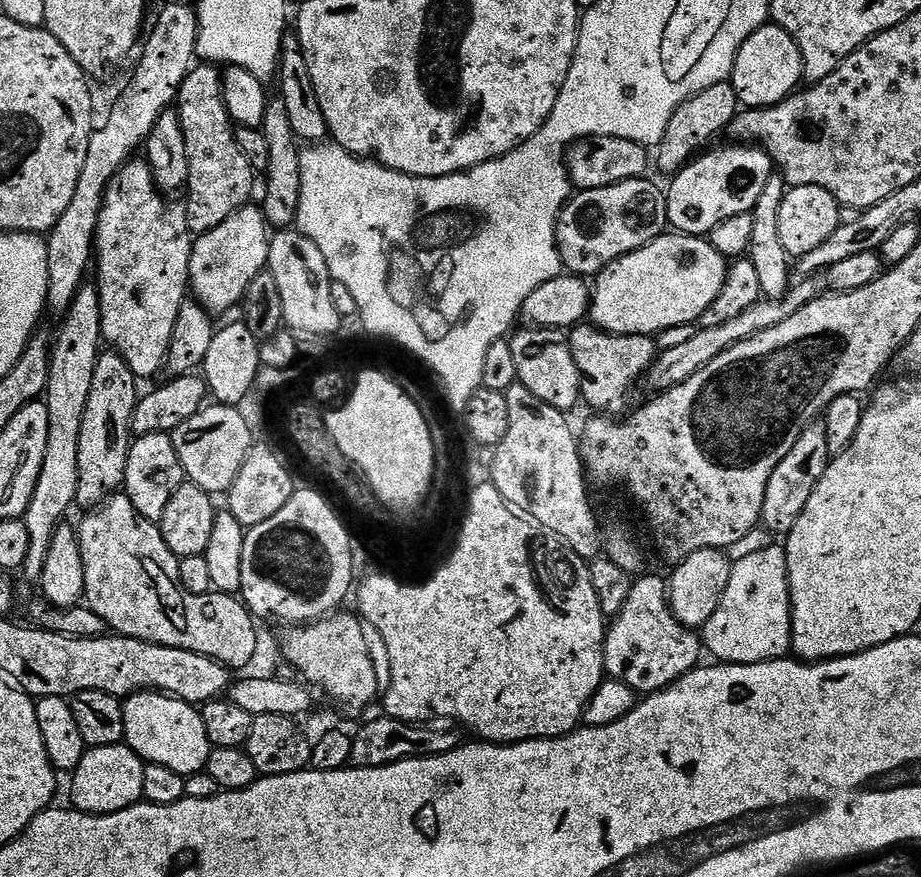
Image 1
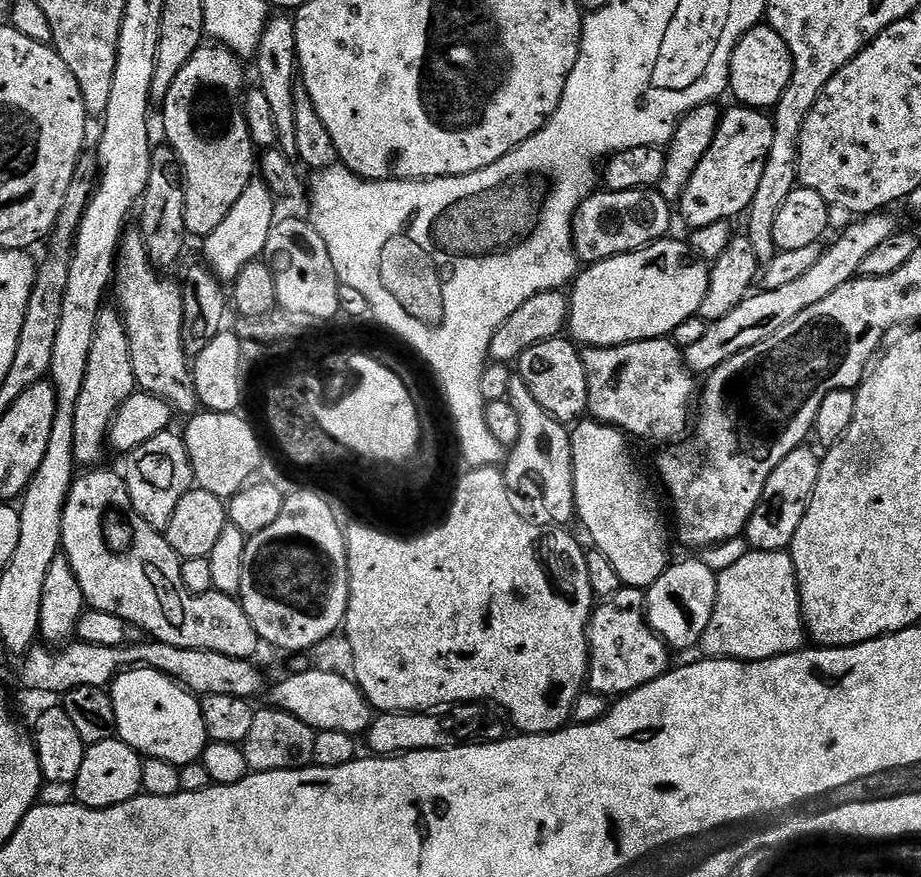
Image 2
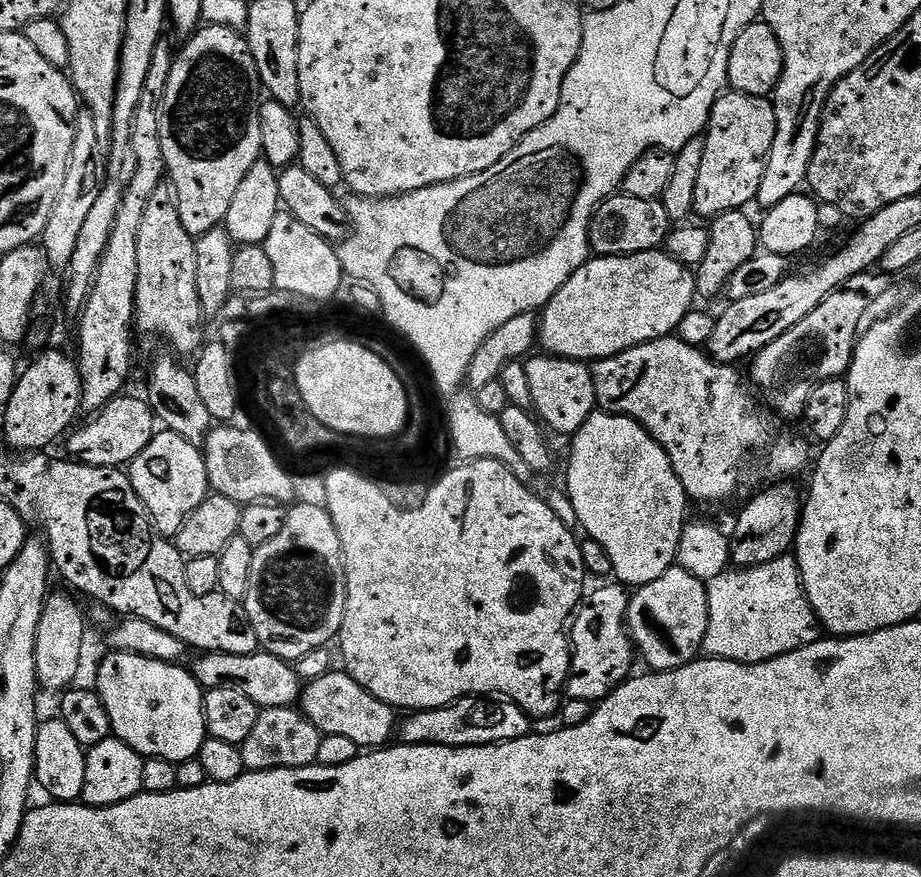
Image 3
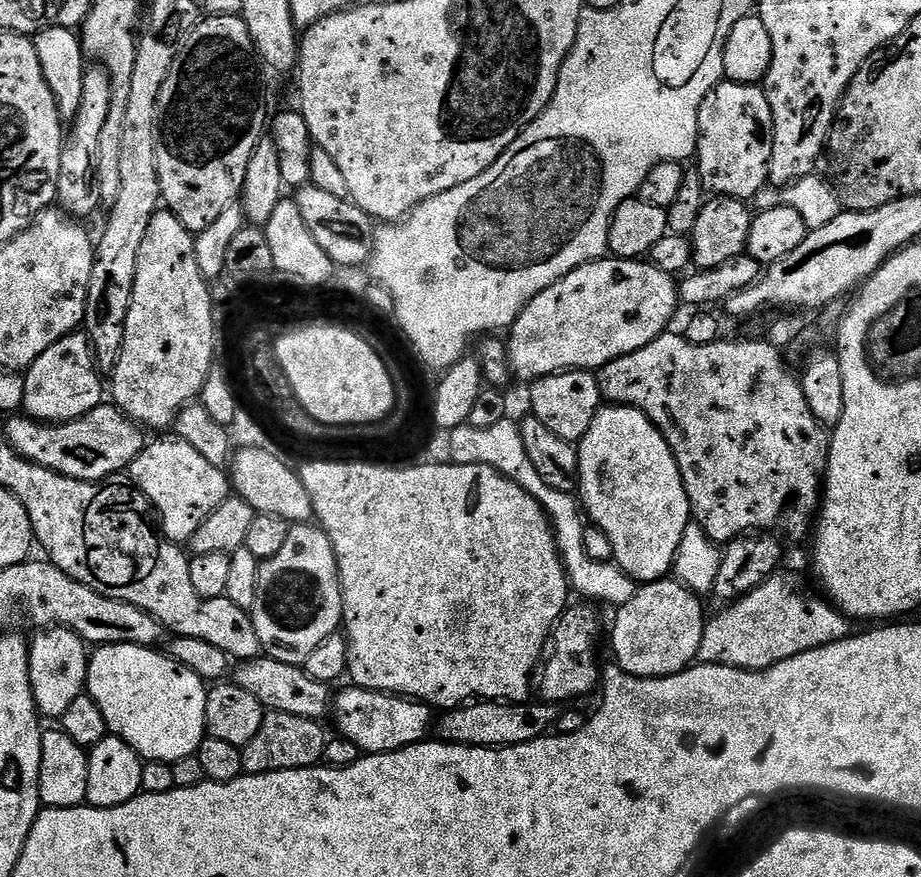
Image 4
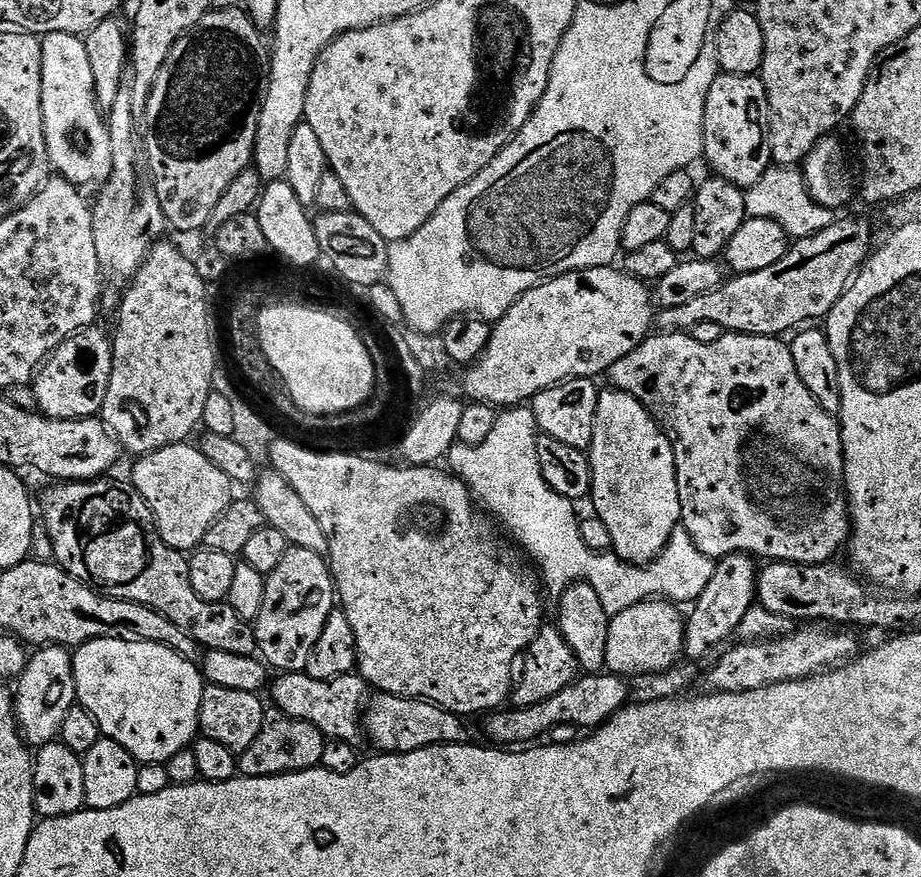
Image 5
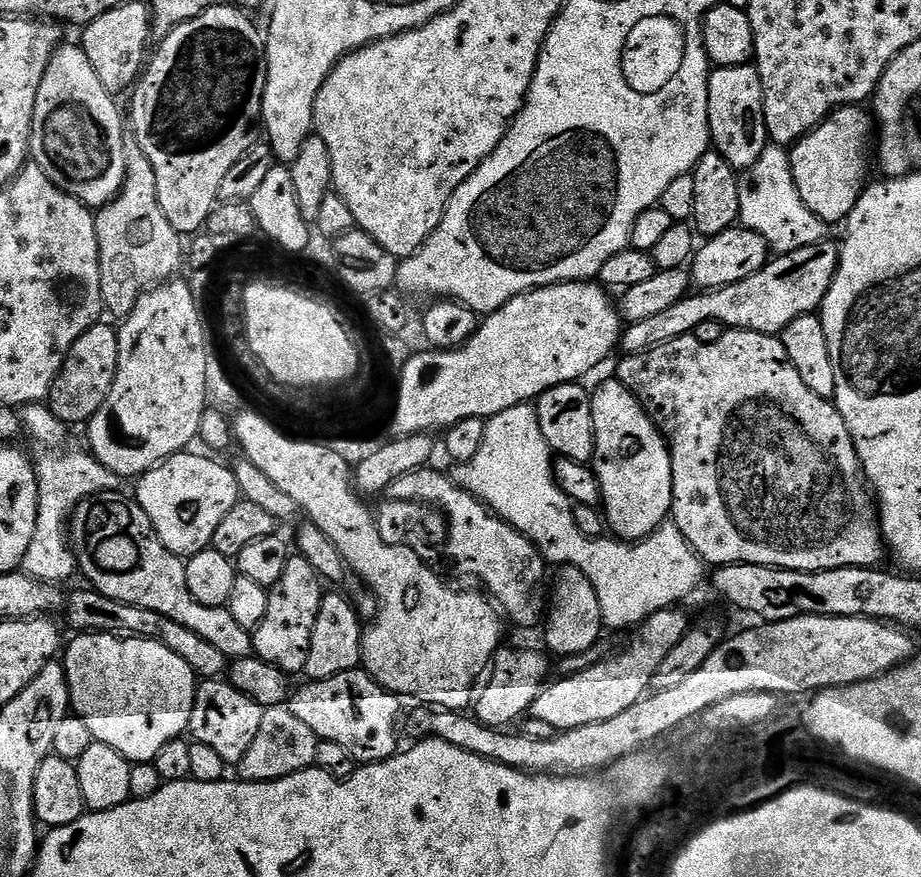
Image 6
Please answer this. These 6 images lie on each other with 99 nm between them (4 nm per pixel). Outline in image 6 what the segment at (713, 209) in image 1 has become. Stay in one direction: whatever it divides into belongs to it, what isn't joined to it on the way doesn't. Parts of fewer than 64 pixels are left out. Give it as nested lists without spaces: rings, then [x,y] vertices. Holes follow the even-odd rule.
[[[749,62],[742,66],[713,67],[708,74],[708,134],[710,144],[715,151],[730,162],[730,166],[737,170],[747,170],[762,158],[762,150],[766,150],[770,143],[766,130],[766,114],[764,113],[764,91],[762,78],[758,74],[755,63]]]

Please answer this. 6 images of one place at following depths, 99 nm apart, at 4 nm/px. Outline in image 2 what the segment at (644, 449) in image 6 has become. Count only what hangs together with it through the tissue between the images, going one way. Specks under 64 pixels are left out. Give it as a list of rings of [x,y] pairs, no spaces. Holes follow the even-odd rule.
[[[591,418],[581,419],[571,429],[576,515],[578,524],[588,531],[592,539],[591,547],[602,550],[610,566],[618,570],[621,585],[646,590],[658,582],[669,566],[670,524],[664,521],[657,485],[654,480],[652,485],[651,478],[640,469],[628,443],[629,437],[619,428]]]

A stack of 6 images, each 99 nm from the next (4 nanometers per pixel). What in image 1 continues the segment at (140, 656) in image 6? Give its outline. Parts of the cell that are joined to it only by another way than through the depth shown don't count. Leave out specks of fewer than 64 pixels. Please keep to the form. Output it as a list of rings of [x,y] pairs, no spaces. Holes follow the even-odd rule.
[[[135,692],[123,701],[126,730],[124,743],[133,748],[141,760],[167,766],[174,774],[193,776],[208,767],[213,747],[200,717],[200,708],[162,692]]]

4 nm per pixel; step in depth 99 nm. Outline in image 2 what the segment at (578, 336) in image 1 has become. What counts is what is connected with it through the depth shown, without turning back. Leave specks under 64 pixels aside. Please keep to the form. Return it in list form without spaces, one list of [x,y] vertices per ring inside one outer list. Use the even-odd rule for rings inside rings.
[[[671,339],[639,340],[613,348],[585,347],[582,355],[588,383],[587,415],[591,419],[619,428],[629,437],[641,436],[644,440],[653,440],[656,444],[664,444],[660,446],[668,446],[673,442],[685,439],[684,431],[687,428],[689,431],[690,428],[694,401],[698,396],[698,384],[696,388],[697,377],[686,367],[683,351],[677,348]]]

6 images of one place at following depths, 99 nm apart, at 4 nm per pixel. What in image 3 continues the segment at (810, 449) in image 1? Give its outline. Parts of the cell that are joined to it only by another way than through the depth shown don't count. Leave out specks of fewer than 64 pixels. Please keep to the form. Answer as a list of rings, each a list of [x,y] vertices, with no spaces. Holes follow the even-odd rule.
[[[776,482],[765,492],[760,492],[740,512],[736,520],[736,529],[731,529],[731,563],[737,569],[762,566],[773,562],[779,556],[787,556],[793,551],[796,535],[800,529],[802,496],[791,488],[791,483]]]

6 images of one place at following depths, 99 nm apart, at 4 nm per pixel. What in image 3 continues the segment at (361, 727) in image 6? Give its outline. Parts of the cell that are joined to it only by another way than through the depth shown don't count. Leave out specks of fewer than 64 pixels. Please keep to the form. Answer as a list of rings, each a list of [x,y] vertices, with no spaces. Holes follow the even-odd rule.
[[[263,650],[250,654],[205,652],[197,657],[197,660],[190,664],[190,671],[200,687],[205,690],[239,690],[260,708],[274,706],[291,708],[302,695],[302,681],[295,667],[289,661],[269,652]]]

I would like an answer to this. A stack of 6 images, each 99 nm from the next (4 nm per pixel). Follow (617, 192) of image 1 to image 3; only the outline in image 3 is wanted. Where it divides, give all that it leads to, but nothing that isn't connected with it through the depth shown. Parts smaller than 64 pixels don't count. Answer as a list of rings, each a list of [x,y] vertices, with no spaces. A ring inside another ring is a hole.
[[[617,194],[597,208],[590,226],[592,252],[596,256],[629,256],[655,252],[667,241],[670,221],[660,200],[643,200]]]

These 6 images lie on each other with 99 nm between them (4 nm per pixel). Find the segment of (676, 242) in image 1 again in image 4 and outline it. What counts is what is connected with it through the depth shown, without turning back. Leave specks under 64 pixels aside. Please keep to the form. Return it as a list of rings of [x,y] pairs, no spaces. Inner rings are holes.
[[[605,258],[583,264],[566,274],[566,278],[554,282],[554,286],[542,290],[518,314],[506,336],[508,365],[512,367],[513,377],[525,382],[540,380],[555,372],[599,370],[614,362],[614,358],[642,350],[642,346],[669,331],[671,324],[668,323],[675,318],[679,304],[680,294],[673,273],[663,272],[647,259]]]

